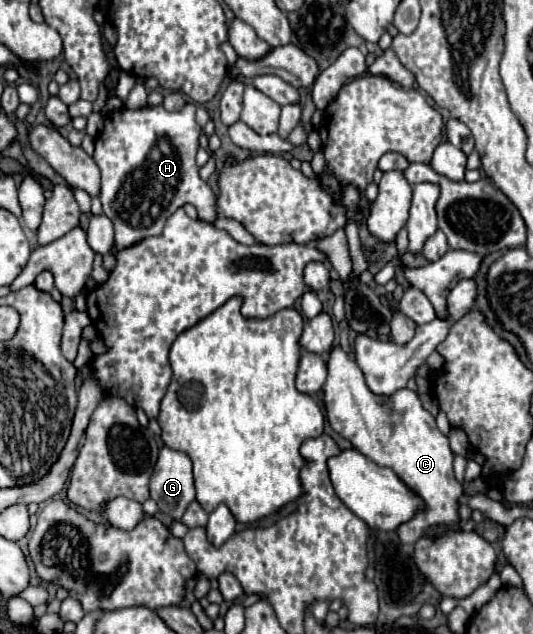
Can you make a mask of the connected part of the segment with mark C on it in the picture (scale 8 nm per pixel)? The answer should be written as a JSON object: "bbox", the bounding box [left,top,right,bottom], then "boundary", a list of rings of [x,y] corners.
{"bbox":[323,346,464,544],"boundary":[[[339,346],[331,350],[327,368],[329,376],[323,386],[323,400],[329,426],[343,438],[347,438],[363,456],[371,458],[379,466],[397,472],[397,476],[427,502],[425,512],[399,526],[397,534],[401,542],[413,544],[433,524],[457,524],[457,498],[463,494],[464,489],[453,476],[453,452],[449,448],[447,436],[439,432],[435,418],[423,408],[417,392],[403,388],[387,398],[371,394],[365,384],[363,372],[355,364],[355,360]]]}

